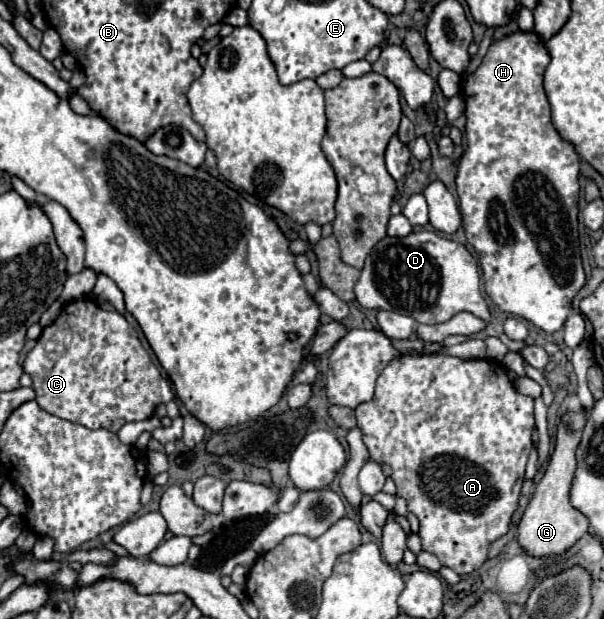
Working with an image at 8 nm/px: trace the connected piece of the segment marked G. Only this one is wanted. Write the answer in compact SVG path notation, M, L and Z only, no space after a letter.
M586 409L578 413L566 413L562 417L562 423L558 425L558 435L556 435L556 447L554 447L554 453L550 455L550 463L544 471L544 477L536 485L536 491L524 511L522 521L518 523L518 537L516 537L518 545L532 557L562 555L588 531L588 519L570 505L570 497L568 497L572 475L576 469L574 453L580 443L586 419L588 419Z

